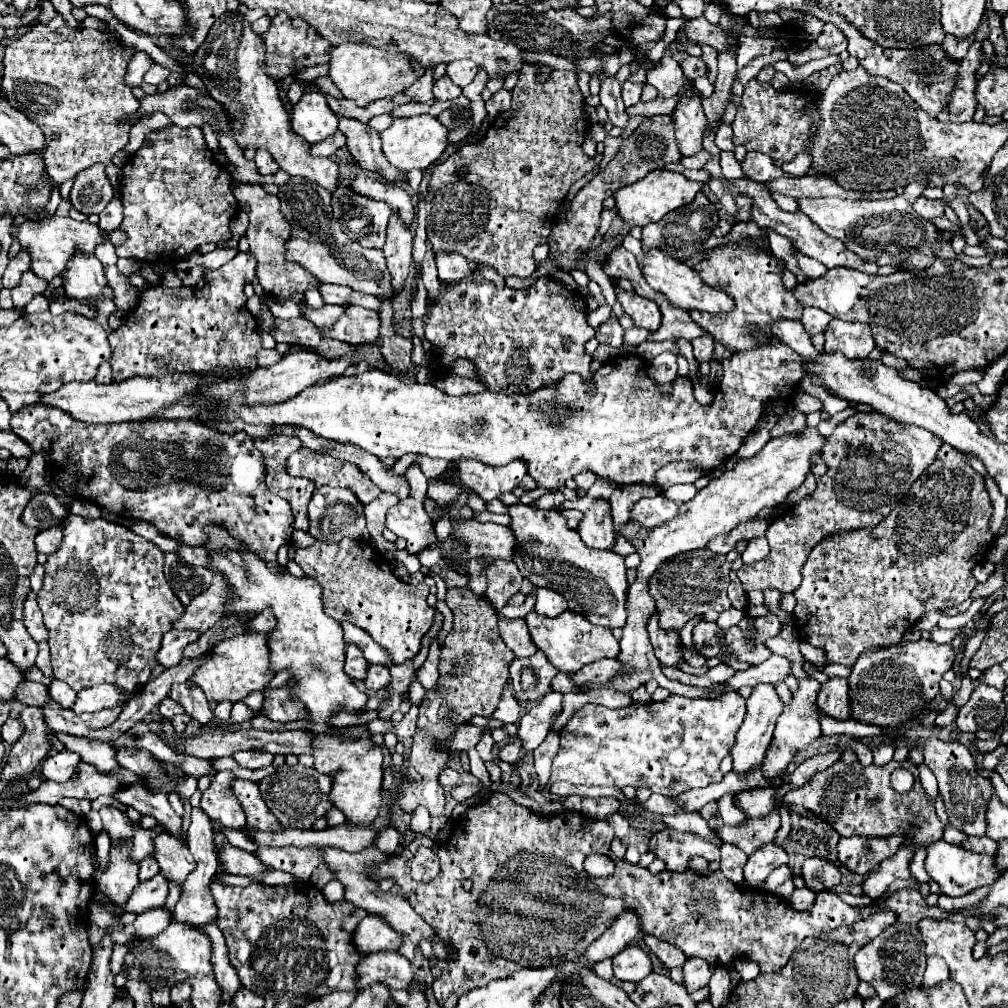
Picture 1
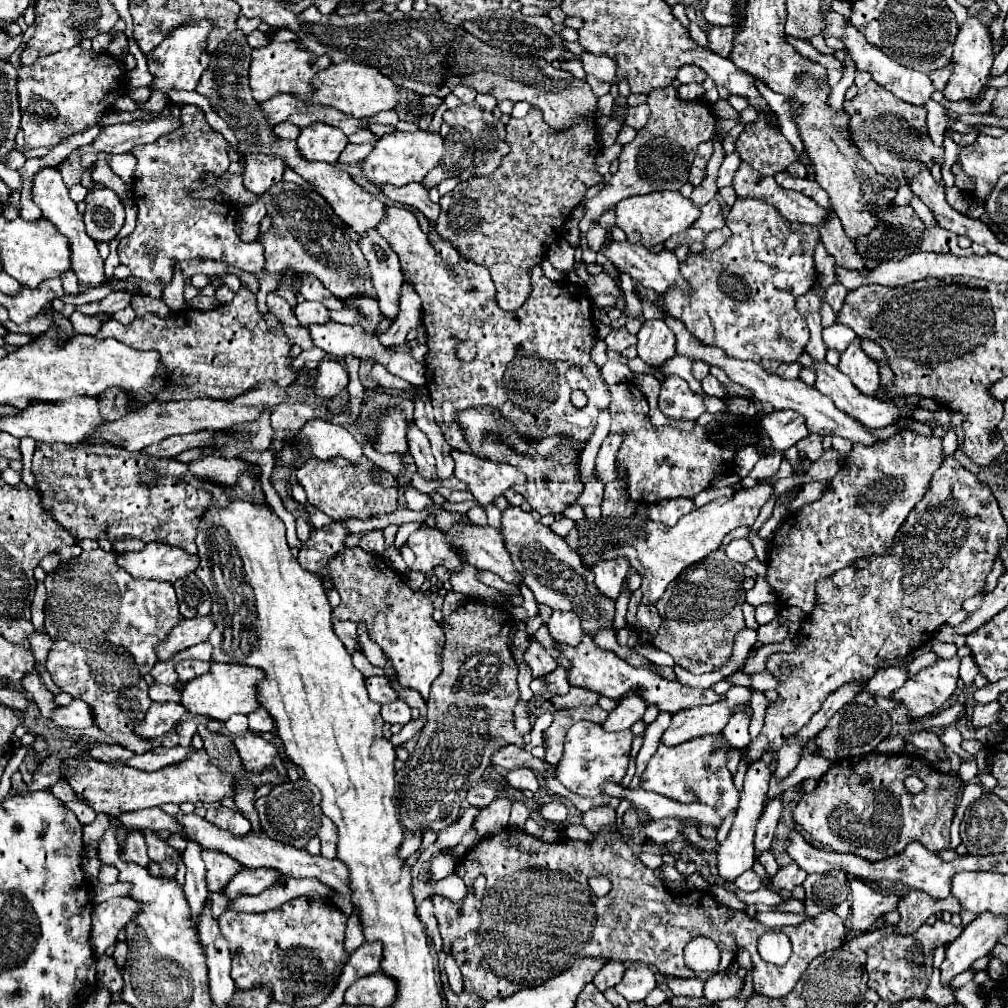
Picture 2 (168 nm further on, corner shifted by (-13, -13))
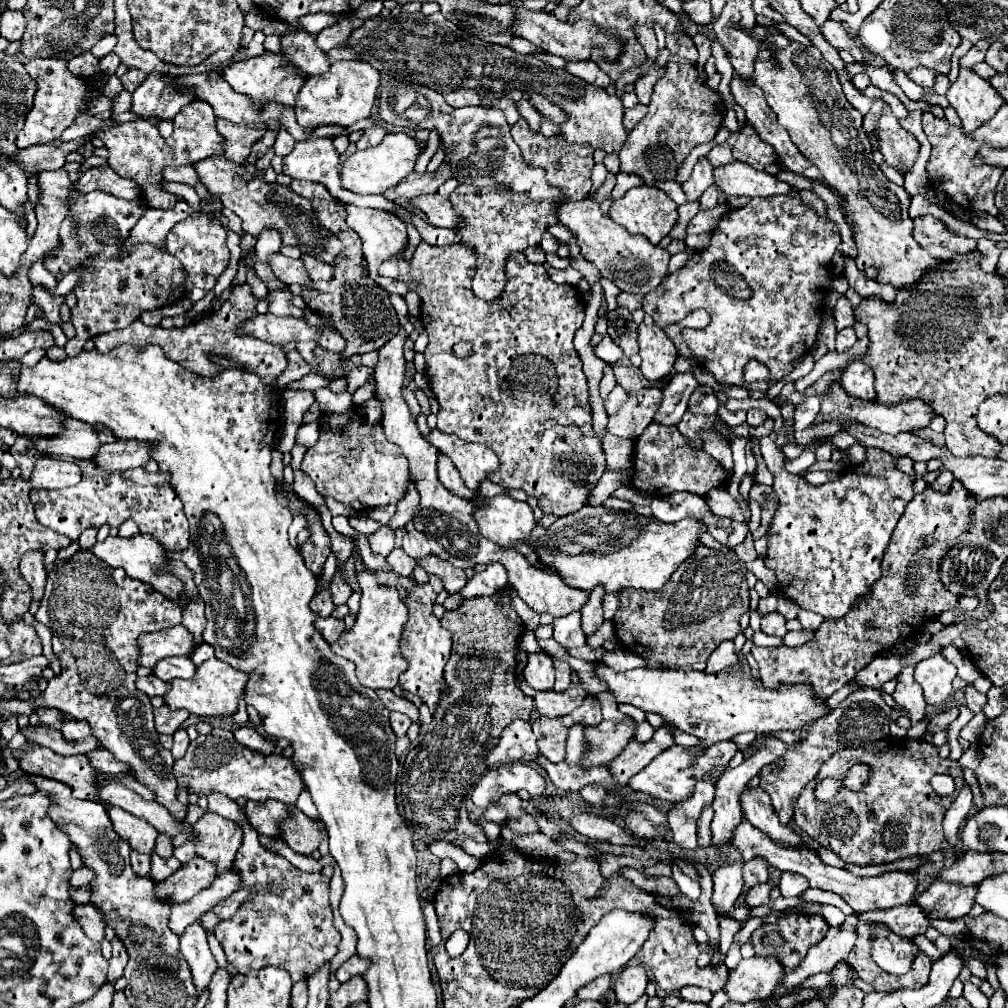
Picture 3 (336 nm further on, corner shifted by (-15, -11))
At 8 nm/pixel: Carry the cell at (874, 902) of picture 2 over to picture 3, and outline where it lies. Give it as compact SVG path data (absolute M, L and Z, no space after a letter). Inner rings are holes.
M852 914L846 918L846 922L842 926L832 928L820 940L820 944L816 944L808 950L804 964L800 964L800 968L796 968L796 972L792 972L792 976L786 976L786 980L782 984L788 988L794 988L804 978L818 974L818 972L830 972L840 960L846 960L858 940L856 926L858 926L858 916Z

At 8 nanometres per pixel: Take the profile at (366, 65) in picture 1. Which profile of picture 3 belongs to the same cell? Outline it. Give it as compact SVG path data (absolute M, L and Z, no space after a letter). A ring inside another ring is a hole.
M340 60L330 66L328 72L318 76L308 76L304 88L296 98L296 120L300 126L324 126L340 124L352 126L358 120L370 116L374 102L378 98L380 72L362 60Z

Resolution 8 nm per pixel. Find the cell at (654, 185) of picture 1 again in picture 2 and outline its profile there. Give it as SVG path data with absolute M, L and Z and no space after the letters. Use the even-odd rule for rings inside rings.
M670 190L650 192L648 196L630 196L616 204L616 226L626 232L630 242L640 242L646 248L666 242L672 234L684 232L698 216L700 208L696 208L680 192L670 192Z

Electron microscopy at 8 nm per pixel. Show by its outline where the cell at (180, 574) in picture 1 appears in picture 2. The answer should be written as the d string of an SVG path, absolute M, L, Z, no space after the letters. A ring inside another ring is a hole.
M188 574L186 578L178 580L174 584L174 588L176 588L180 614L184 618L196 618L196 616L210 614L212 602L210 602L208 590L202 586L202 582L196 574Z

